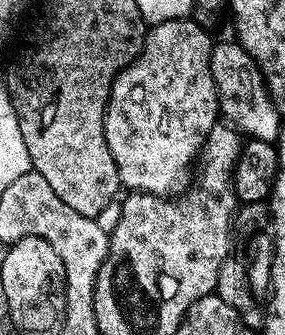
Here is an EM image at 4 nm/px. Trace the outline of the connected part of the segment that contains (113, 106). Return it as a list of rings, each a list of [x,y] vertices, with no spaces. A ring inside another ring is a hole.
[[[186,18],[184,20],[168,20],[162,24],[154,24],[148,29],[145,37],[143,50],[137,55],[136,60],[128,68],[118,74],[113,89],[109,95],[109,104],[105,107],[105,141],[111,150],[111,158],[115,158],[119,178],[126,189],[134,192],[150,192],[156,196],[172,198],[182,190],[188,189],[191,184],[191,168],[189,172],[188,164],[198,159],[201,147],[205,144],[207,134],[213,124],[218,123],[219,111],[217,105],[216,84],[212,80],[211,74],[211,54],[214,41],[209,40],[210,33],[197,23],[196,19]]]

